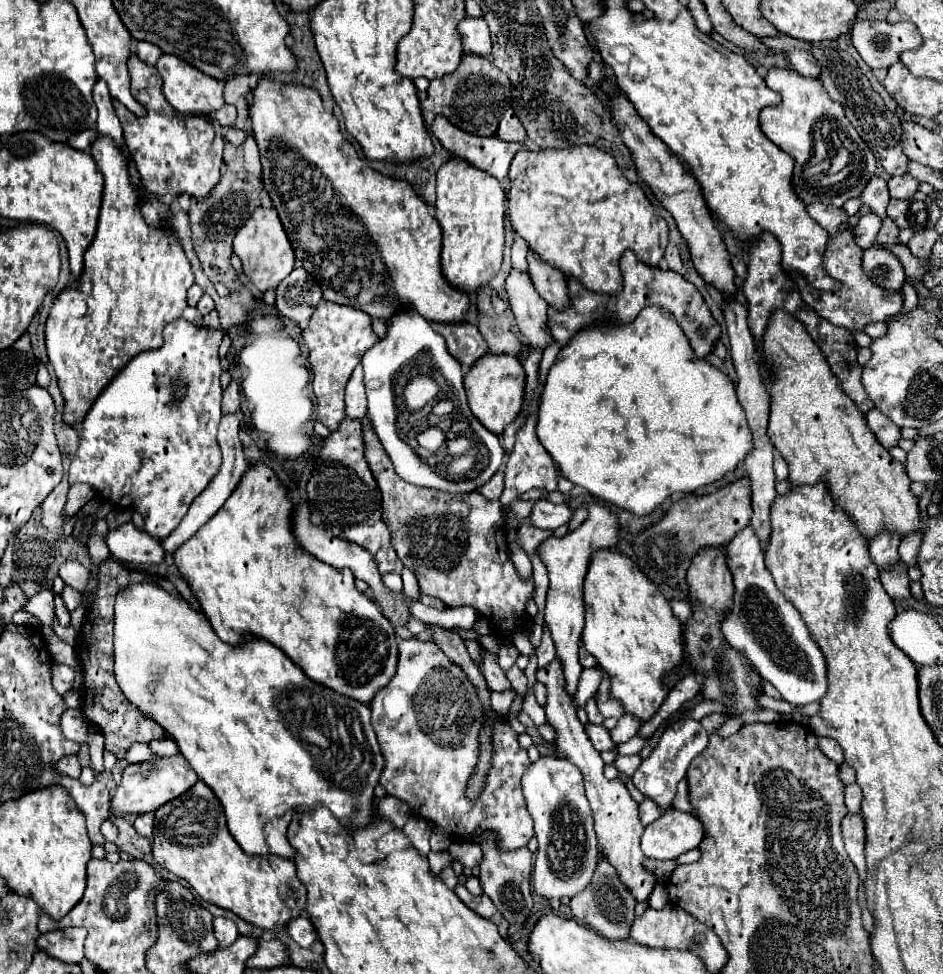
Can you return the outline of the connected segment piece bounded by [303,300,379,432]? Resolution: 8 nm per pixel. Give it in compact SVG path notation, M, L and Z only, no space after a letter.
M319 302L309 326L303 330L303 342L309 350L309 364L313 372L313 392L317 398L317 418L331 432L345 418L345 384L351 378L353 368L361 362L361 356L377 342L377 334L371 330L371 316L351 306L339 306L335 302Z

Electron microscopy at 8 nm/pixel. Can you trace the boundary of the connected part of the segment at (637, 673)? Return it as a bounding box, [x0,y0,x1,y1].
[581,548,683,720]

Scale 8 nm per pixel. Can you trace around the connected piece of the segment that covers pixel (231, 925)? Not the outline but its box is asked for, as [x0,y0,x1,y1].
[213,918,239,948]

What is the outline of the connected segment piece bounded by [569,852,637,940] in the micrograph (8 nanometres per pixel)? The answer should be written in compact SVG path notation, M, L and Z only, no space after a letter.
M599 852L597 868L593 872L591 882L581 894L575 894L571 898L571 912L579 924L585 924L593 930L597 930L601 936L609 940L627 940L629 938L629 928L635 918L635 896L629 892L629 888L621 882L617 870L609 864L609 860Z

